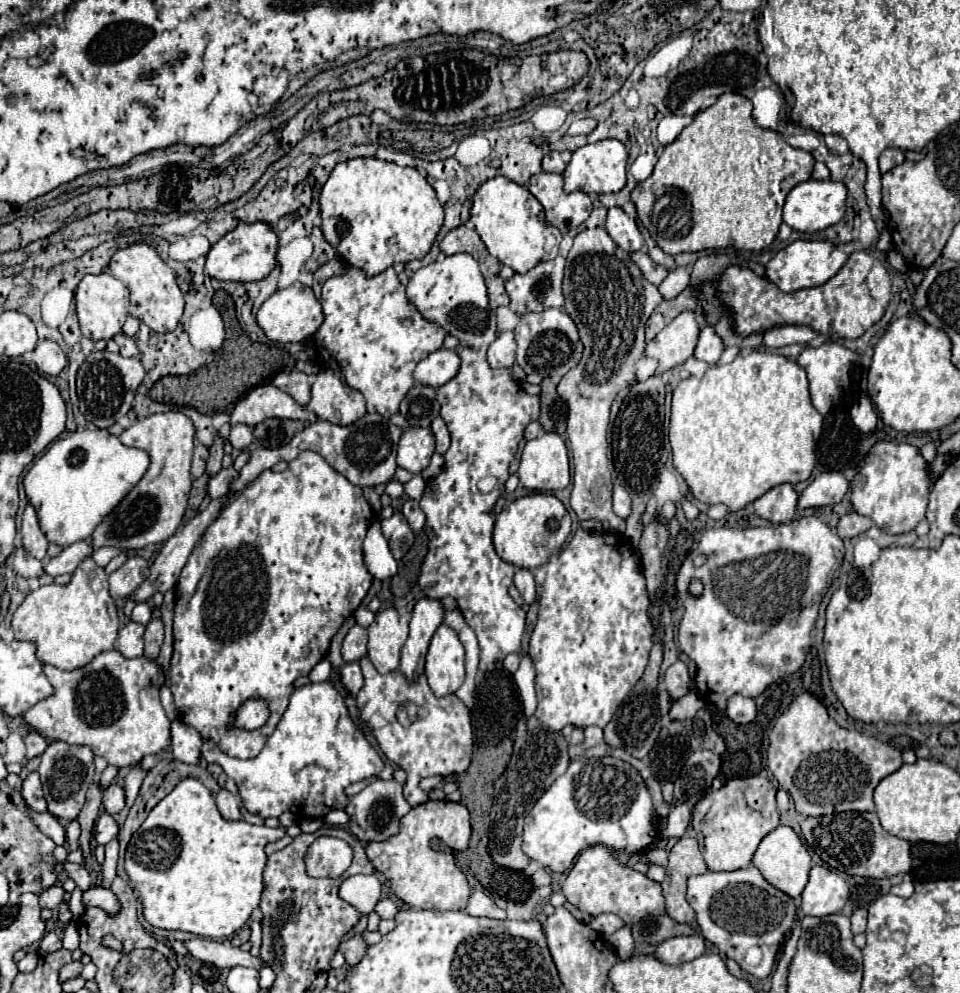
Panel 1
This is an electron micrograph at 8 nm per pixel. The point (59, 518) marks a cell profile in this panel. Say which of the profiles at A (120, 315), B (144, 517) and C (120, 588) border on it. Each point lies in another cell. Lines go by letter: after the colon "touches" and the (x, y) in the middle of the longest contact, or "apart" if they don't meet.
A: apart
B: touches (133, 486)
C: apart

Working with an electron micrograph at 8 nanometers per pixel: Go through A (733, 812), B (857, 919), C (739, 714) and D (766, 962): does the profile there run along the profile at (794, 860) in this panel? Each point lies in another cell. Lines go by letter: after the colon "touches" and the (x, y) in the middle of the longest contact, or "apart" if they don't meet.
A: touches (760, 841)
B: apart
C: apart
D: touches (770, 882)

